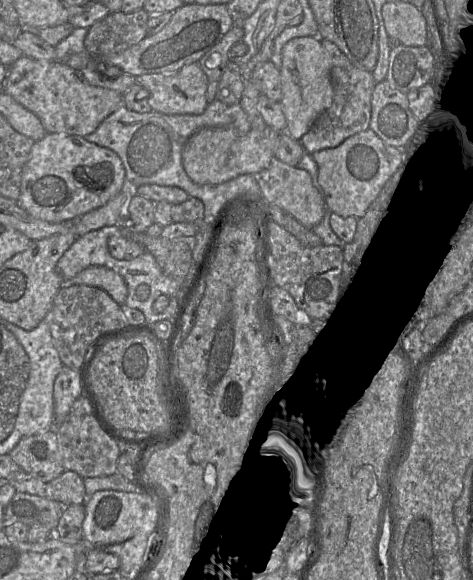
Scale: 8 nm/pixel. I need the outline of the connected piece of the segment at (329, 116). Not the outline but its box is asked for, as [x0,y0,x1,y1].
[300,39,376,154]

